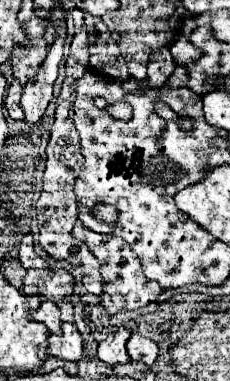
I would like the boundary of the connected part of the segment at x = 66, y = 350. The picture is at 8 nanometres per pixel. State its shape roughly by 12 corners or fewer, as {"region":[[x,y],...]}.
{"region":[[64,322],[60,336],[50,336],[50,356],[78,362],[82,334]]}

